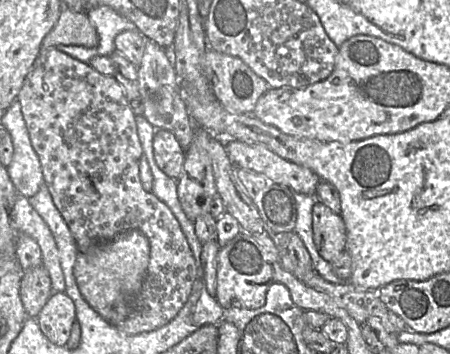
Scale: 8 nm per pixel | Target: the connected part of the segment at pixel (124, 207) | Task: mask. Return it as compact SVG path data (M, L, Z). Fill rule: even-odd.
M53 48L47 52L44 62L30 71L17 99L44 181L76 241L78 252L87 252L130 230L141 231L149 241L150 260L141 289L131 303L130 315L115 326L128 335L137 335L166 325L178 314L191 293L197 276L196 262L172 211L142 186L140 159L143 149L137 133L136 115L122 86L114 77L105 76L90 64Z

